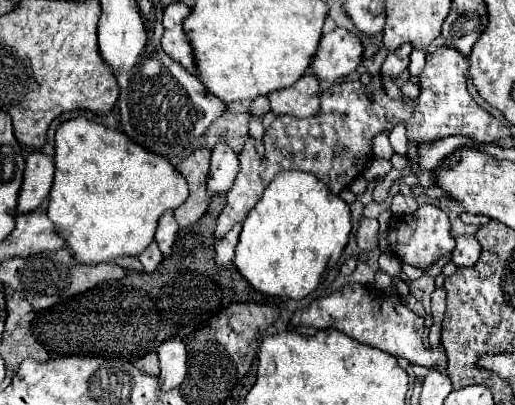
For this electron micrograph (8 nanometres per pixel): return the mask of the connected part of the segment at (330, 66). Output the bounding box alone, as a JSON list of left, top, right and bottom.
[311,27,361,83]

